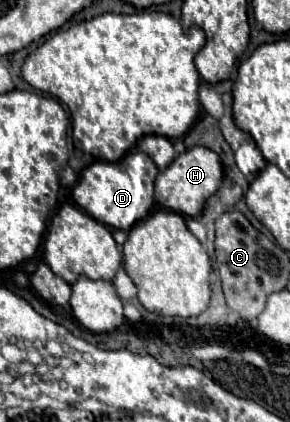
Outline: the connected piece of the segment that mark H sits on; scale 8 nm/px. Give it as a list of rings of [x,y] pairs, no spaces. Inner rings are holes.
[[[192,147],[180,153],[164,171],[158,173],[156,185],[154,185],[154,199],[158,201],[158,205],[170,211],[176,211],[188,217],[198,217],[202,213],[206,199],[212,193],[216,193],[216,189],[220,187],[220,181],[222,181],[220,157],[206,147]]]

